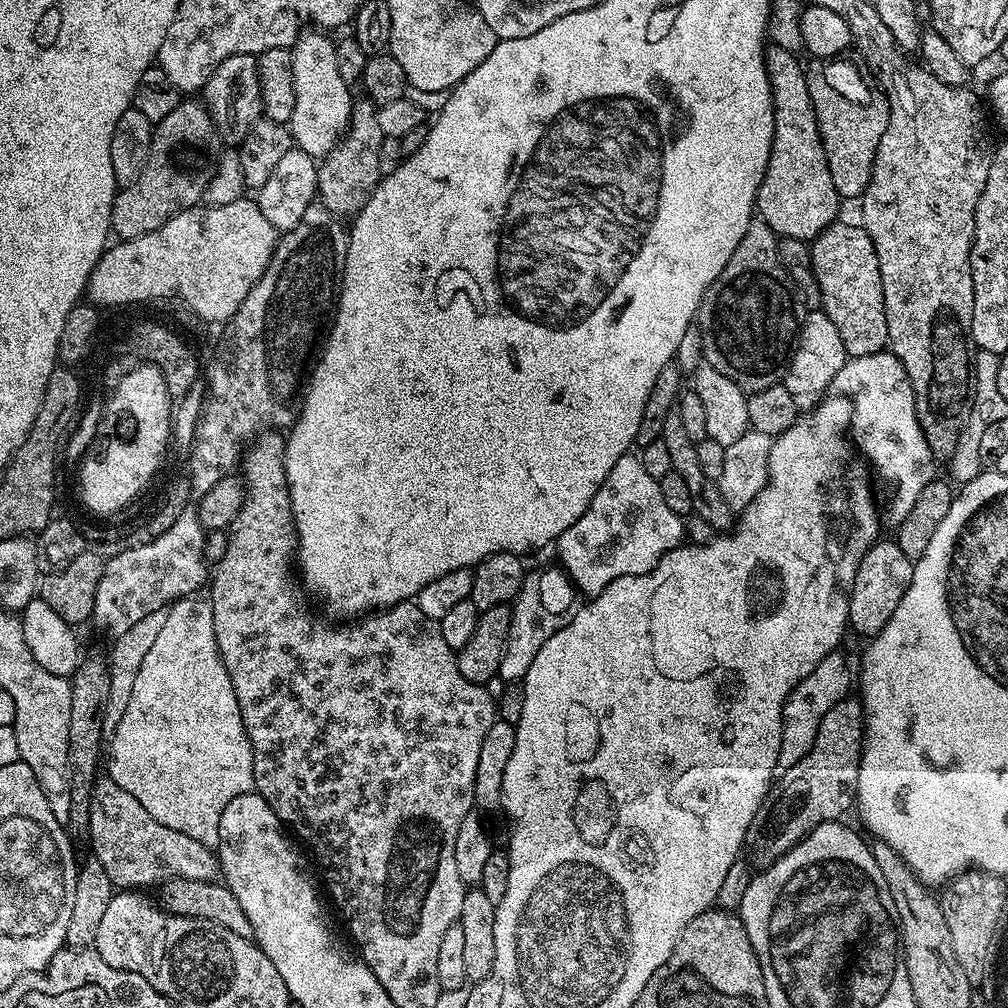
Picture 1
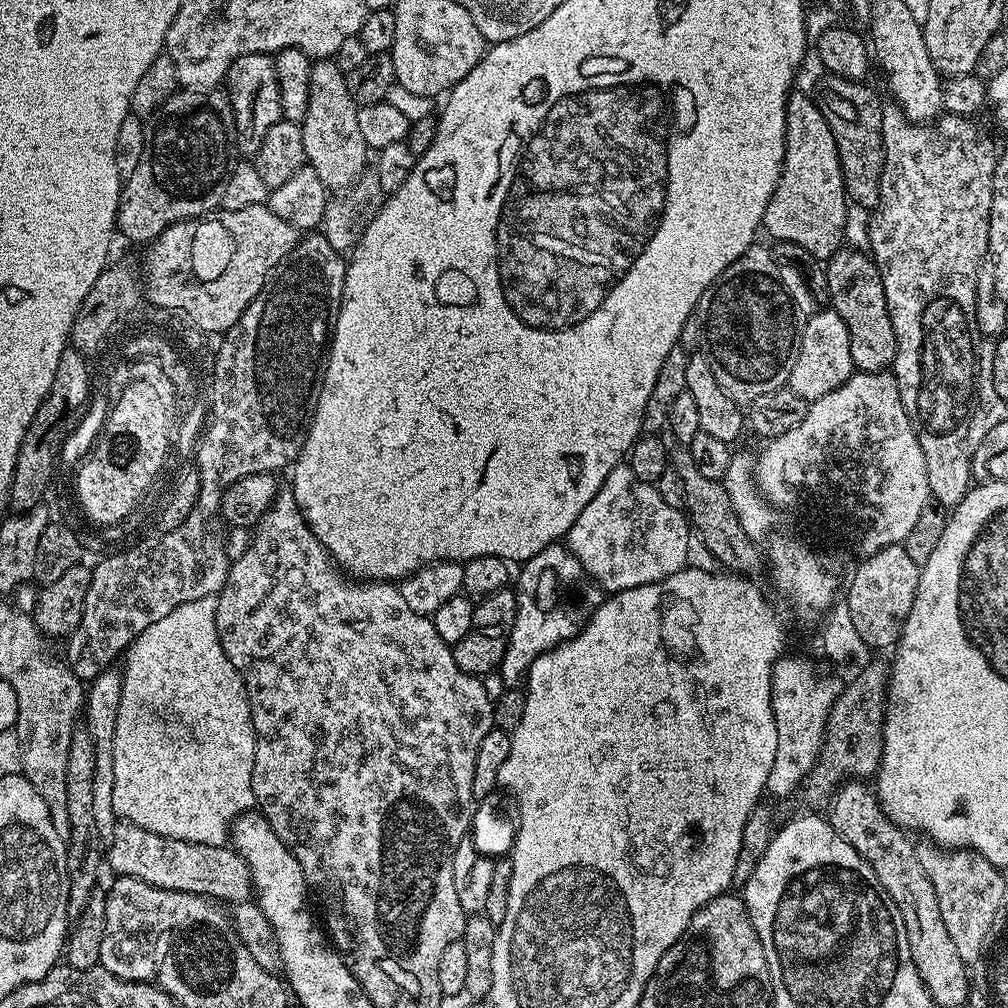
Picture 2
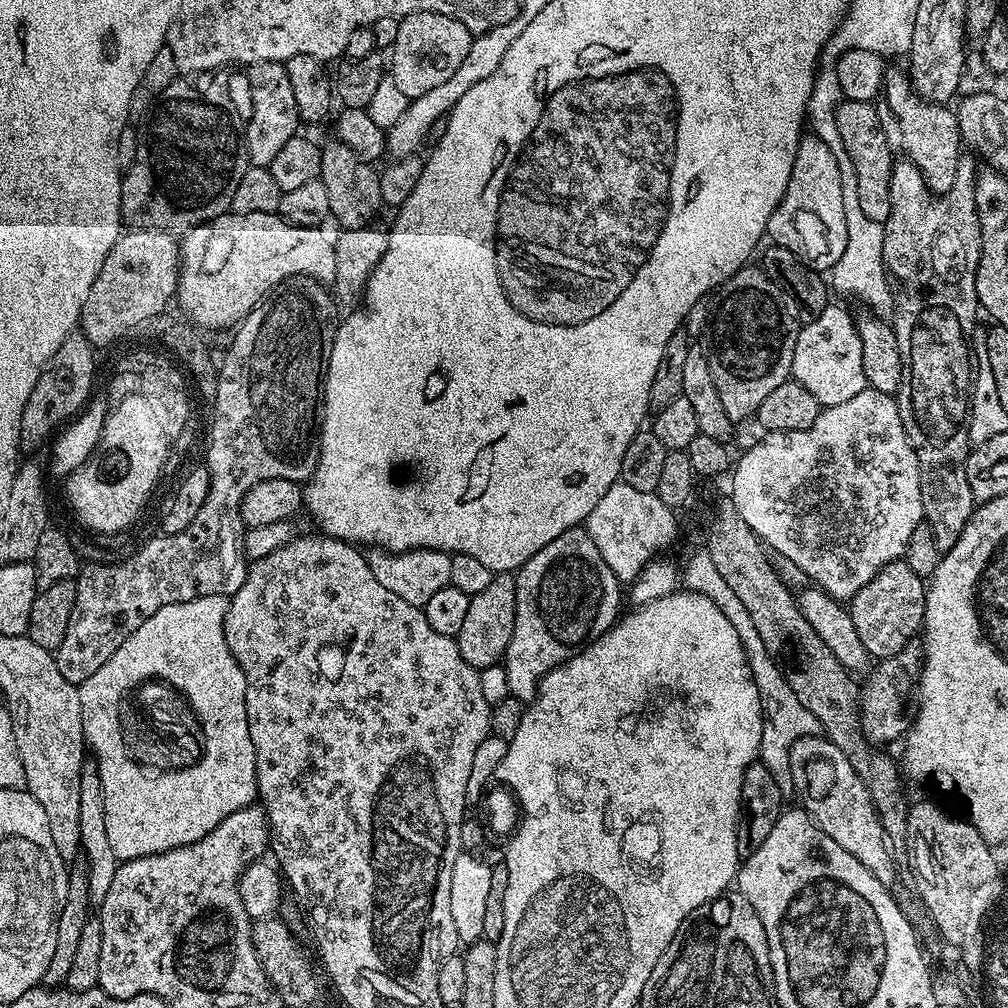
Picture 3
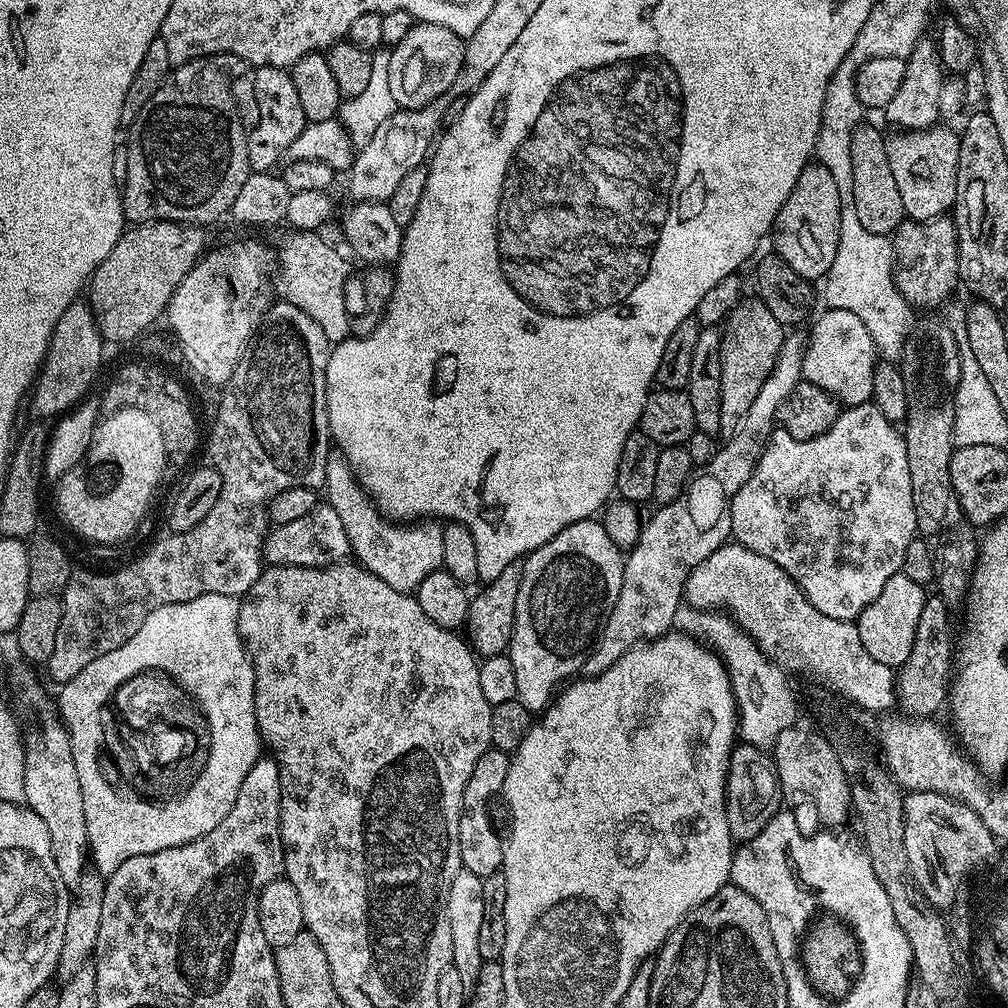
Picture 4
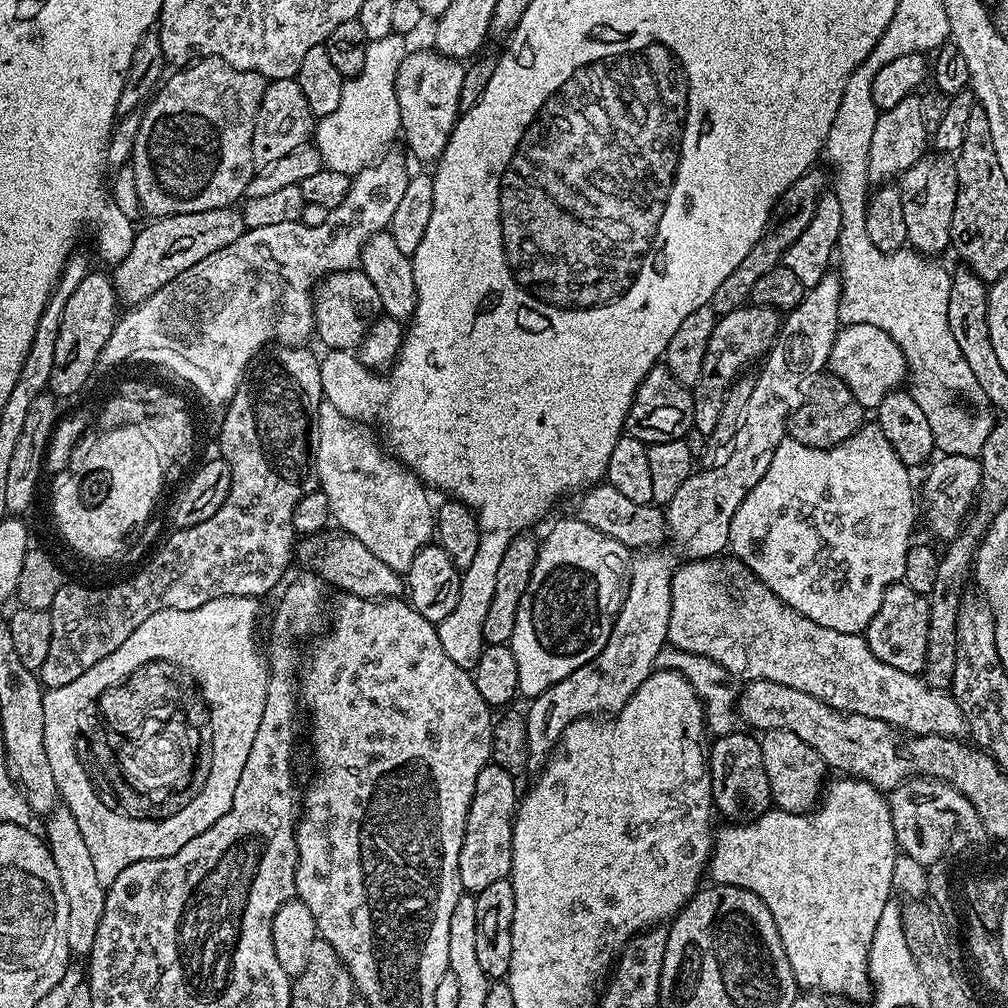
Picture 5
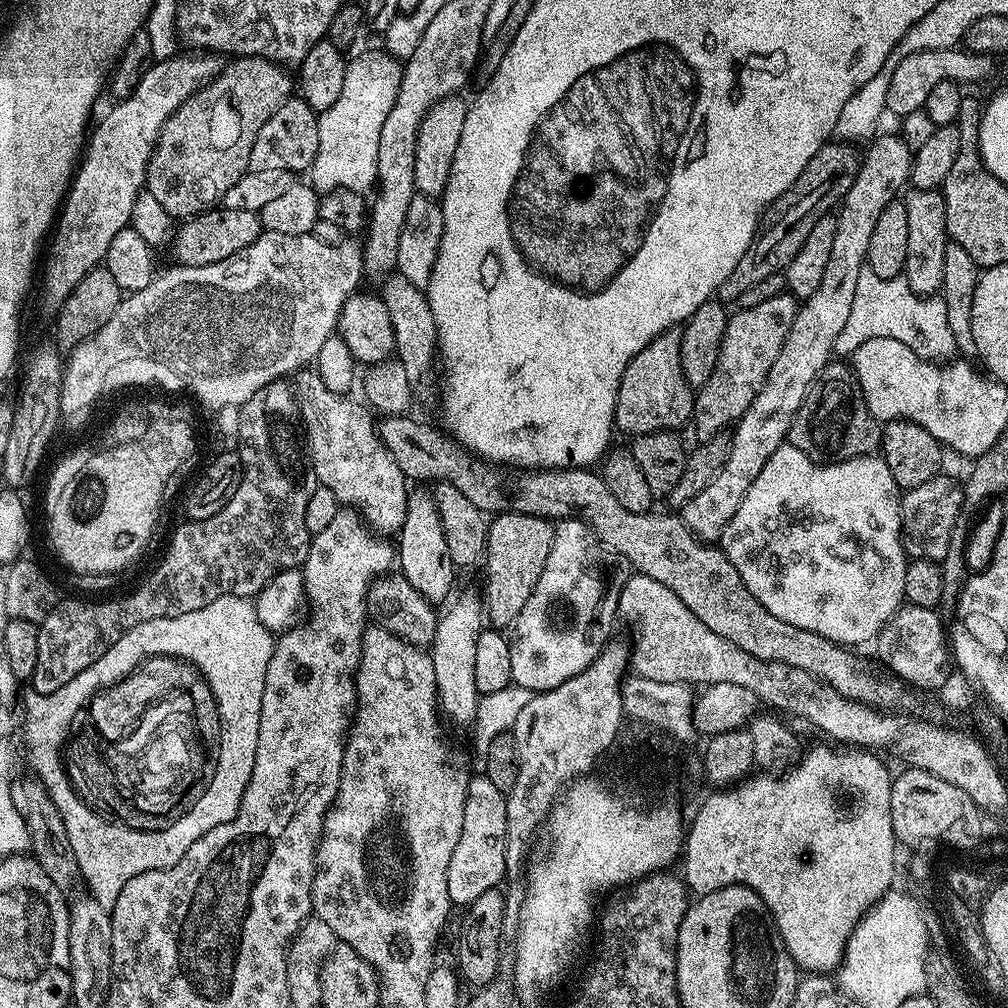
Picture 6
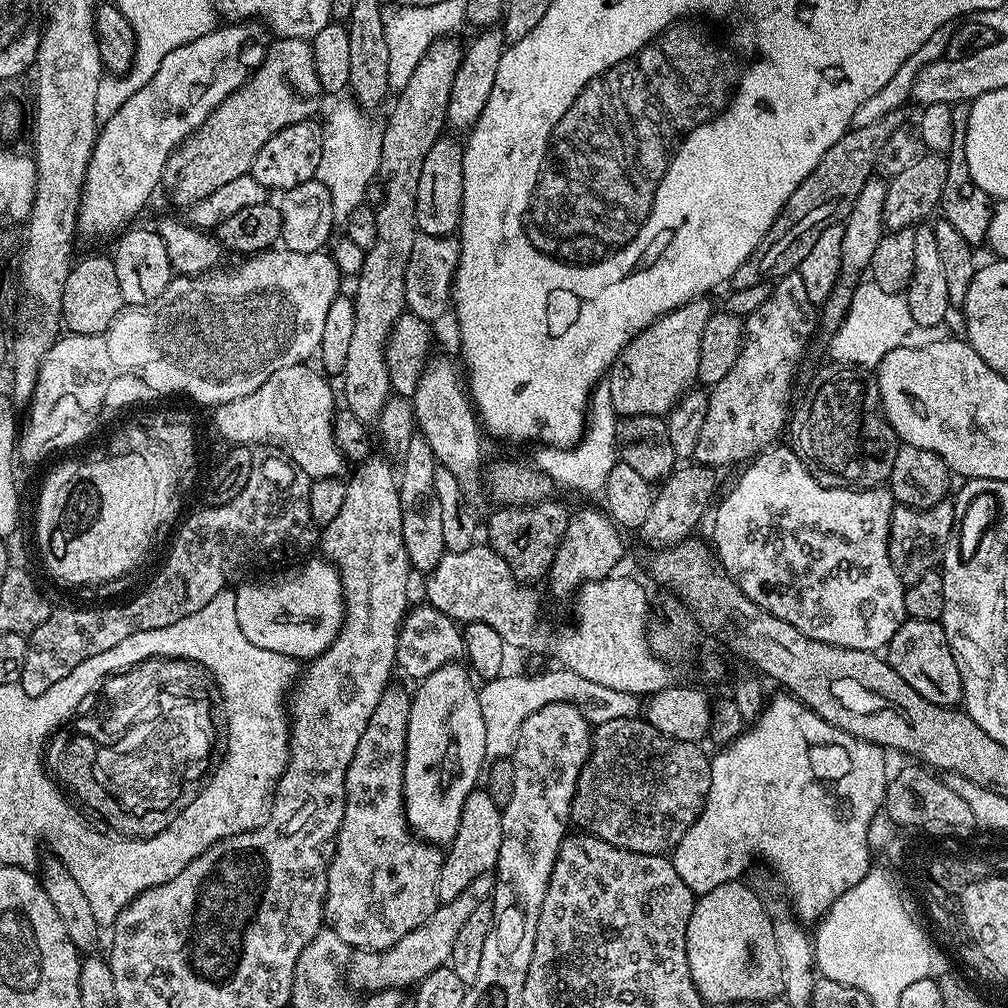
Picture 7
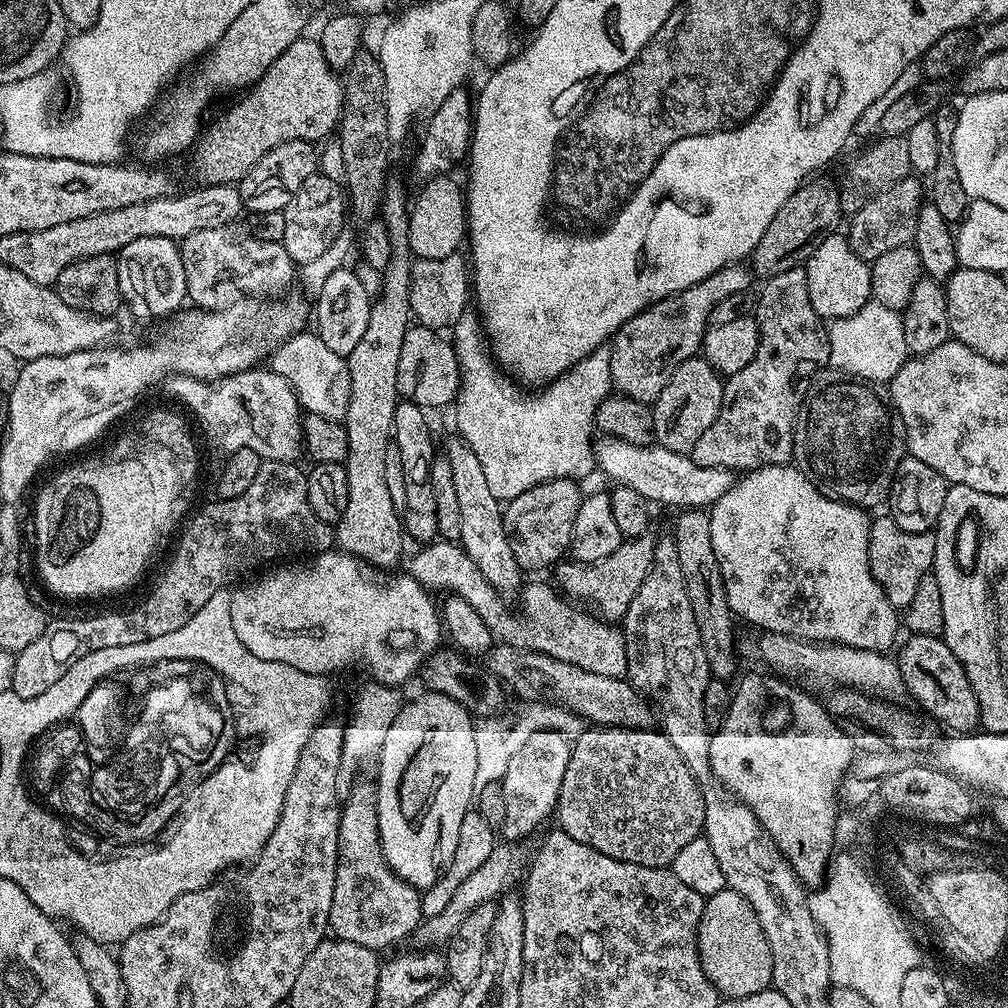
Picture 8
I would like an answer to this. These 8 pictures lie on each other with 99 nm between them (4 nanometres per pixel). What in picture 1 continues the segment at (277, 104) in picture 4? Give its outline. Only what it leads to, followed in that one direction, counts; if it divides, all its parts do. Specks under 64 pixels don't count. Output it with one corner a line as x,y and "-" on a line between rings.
234,54
212,70
202,89
202,103
207,108
221,141
228,146
239,146
248,132
262,118
262,90
258,82
256,56

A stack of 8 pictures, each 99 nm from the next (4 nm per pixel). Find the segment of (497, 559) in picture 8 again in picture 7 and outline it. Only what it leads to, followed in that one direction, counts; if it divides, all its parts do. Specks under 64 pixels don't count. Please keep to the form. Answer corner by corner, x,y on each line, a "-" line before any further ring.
433,359
429,363
424,376
420,380
420,385
416,388
416,393
410,398
412,413
416,415
416,426
419,435
430,442
430,450
434,450
436,463
441,468
450,470
454,478
458,478
460,488
464,491
465,497
473,498
482,492
482,469
480,470
480,459
484,452
480,449
480,432
482,436
482,424
478,419
474,406
470,401
469,393
465,385
456,377
456,368
448,360

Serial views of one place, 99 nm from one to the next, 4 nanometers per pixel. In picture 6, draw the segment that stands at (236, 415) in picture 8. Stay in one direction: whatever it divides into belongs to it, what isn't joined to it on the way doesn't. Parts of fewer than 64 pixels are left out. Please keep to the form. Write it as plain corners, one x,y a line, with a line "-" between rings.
314,370
301,371
295,377
294,391
306,437
306,455
312,462
317,485
334,490
341,505
363,513
377,533
399,533
406,518
410,484
377,436
373,413
359,399
351,400
351,395
330,390

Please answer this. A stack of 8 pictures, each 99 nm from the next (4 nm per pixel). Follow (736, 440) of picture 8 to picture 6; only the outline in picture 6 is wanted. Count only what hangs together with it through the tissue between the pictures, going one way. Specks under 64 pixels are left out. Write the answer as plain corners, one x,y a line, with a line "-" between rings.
781,294
729,315
718,366
714,366
710,379
695,389
692,401
691,423
702,442
721,435
744,417
750,402
754,402
758,390
762,390
766,374
770,374
770,366
774,366
774,358
778,358
778,350
782,350
782,342
786,342
786,334
790,334
790,326
794,326
797,307
795,296

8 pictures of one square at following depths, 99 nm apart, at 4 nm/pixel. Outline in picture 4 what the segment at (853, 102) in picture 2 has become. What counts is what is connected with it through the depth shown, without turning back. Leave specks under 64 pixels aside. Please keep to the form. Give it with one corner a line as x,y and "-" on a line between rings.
861,122
850,140
850,162
854,165
854,206
862,226
866,226
870,234
891,237
906,219
902,194
898,194
898,182
894,182
894,174
890,174
890,158
886,154
888,140
868,123

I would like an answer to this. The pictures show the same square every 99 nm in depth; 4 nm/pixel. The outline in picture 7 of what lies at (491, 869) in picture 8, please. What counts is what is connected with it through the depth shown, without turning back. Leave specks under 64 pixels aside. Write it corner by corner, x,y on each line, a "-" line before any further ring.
491,875
474,878
474,882
466,886
462,894
458,894
458,898
450,898
450,902
445,904
437,903
430,918
426,918
422,926
410,930
406,938
394,942
394,946
390,946
386,951
357,951
348,961
347,983
360,994
371,994
391,988
405,990
404,988
411,989
419,984
422,978
426,978
426,974
434,974
434,970
445,967
451,961
454,942
462,931
462,926
470,919
470,914
474,914
478,906
489,903
493,883

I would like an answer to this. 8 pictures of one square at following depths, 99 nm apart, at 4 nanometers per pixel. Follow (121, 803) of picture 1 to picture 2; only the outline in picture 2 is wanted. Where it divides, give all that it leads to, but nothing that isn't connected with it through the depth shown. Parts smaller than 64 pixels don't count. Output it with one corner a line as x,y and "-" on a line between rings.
120,822
117,823
116,832
107,848
106,864
113,868
116,876
138,878
142,882
150,882
150,886
207,896
217,902
228,900
229,905
253,899
250,870
231,846
206,846
191,844
185,840
167,840
150,830

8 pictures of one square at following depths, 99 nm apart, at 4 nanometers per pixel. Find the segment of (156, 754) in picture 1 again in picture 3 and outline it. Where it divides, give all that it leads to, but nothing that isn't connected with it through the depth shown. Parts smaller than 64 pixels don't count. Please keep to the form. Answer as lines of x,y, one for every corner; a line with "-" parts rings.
222,596
194,598
190,602
178,602
162,606
154,614
106,658
106,662
86,678
79,686
94,686
92,682
104,682
100,686
108,686
106,682
116,682
116,686
128,686
132,680
140,680
140,676
168,676
168,680
176,680
180,688
188,688
188,696
192,696
192,704
200,708
200,716
204,716
204,728
208,728
208,740
204,743
208,751
208,760
200,764
200,768
192,768
192,772
175,773
173,777
161,777
155,780
152,776
138,776
133,765
123,761
123,745
120,742
120,731
116,722
106,720
104,714
98,714
92,702
94,694
100,690
80,690
82,706
82,726
84,738
90,749
90,756
96,759
94,770
100,776
100,785
104,795
104,813
106,814
106,838
110,838
110,847
114,850
117,861
133,860
139,856
153,856
159,852
169,852
194,844
239,808
246,808
257,799
256,794
256,755
254,742
250,738
250,726
246,718
246,678
234,658
230,654
230,646
226,646
224,633
224,615
228,609
228,600

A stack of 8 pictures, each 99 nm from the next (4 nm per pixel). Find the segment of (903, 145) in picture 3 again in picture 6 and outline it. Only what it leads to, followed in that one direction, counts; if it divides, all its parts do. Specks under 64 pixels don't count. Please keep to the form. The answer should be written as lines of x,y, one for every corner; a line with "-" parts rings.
912,188
903,197
903,201
908,219
908,245
903,279
907,280
910,290
914,290
919,296
927,298
937,295
944,286
942,266
946,262
946,246
950,242
946,230
944,197
934,188
930,190

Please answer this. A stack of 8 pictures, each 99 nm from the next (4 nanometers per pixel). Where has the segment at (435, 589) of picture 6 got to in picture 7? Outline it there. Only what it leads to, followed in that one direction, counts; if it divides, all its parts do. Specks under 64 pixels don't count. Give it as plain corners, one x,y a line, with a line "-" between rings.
419,434
410,438
410,446
402,458
402,464
404,469
398,472
398,491
406,554
410,554
410,562
417,573
429,574
446,553
442,540
442,502
438,502
438,486
434,482
438,465
434,450
430,450
430,442
426,442
426,438

